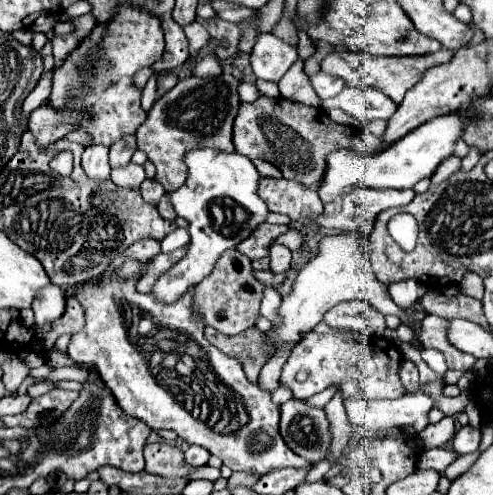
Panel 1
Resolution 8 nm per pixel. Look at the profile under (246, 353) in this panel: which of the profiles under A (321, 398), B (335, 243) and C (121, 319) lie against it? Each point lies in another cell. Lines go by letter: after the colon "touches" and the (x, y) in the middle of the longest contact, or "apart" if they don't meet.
A: apart
B: touches (266, 346)
C: touches (228, 355)

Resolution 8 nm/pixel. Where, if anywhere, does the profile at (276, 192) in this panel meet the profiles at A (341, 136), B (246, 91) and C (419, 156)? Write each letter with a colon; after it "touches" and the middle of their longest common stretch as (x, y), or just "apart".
A: touches (299, 182)
B: apart
C: touches (319, 196)

